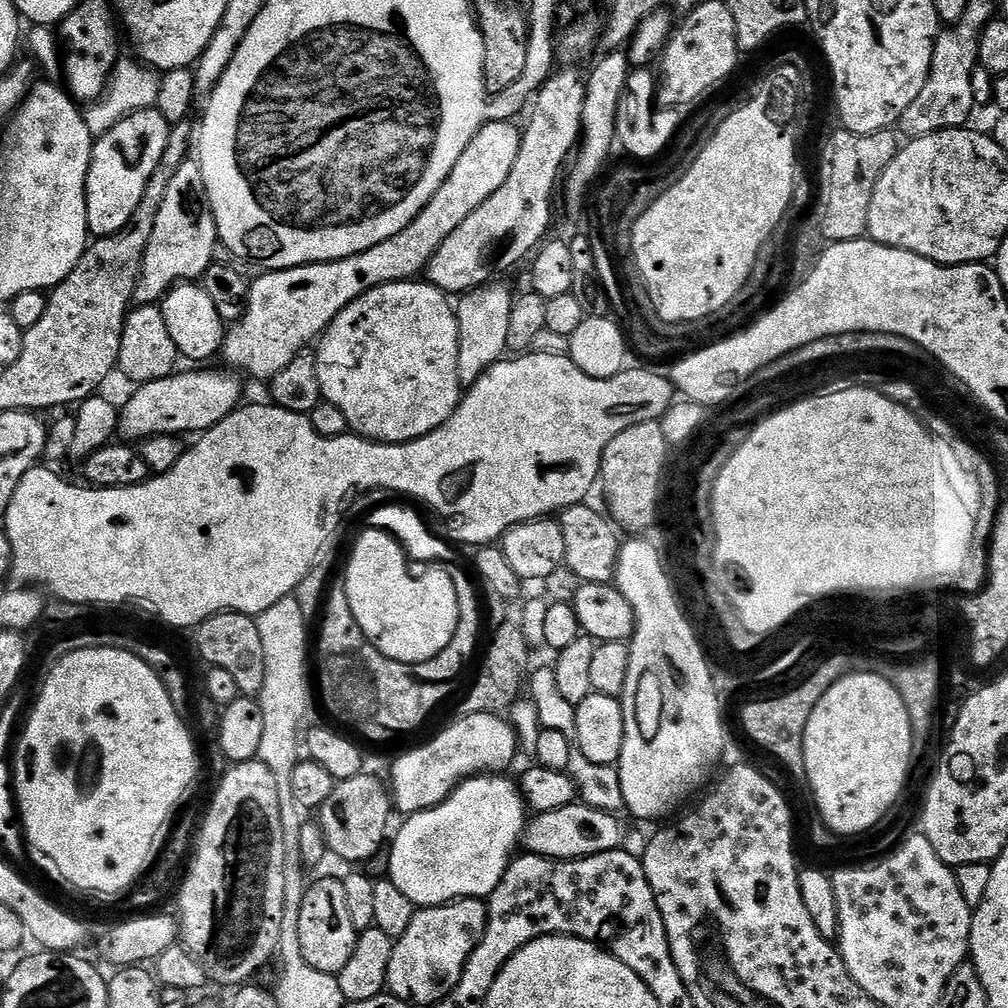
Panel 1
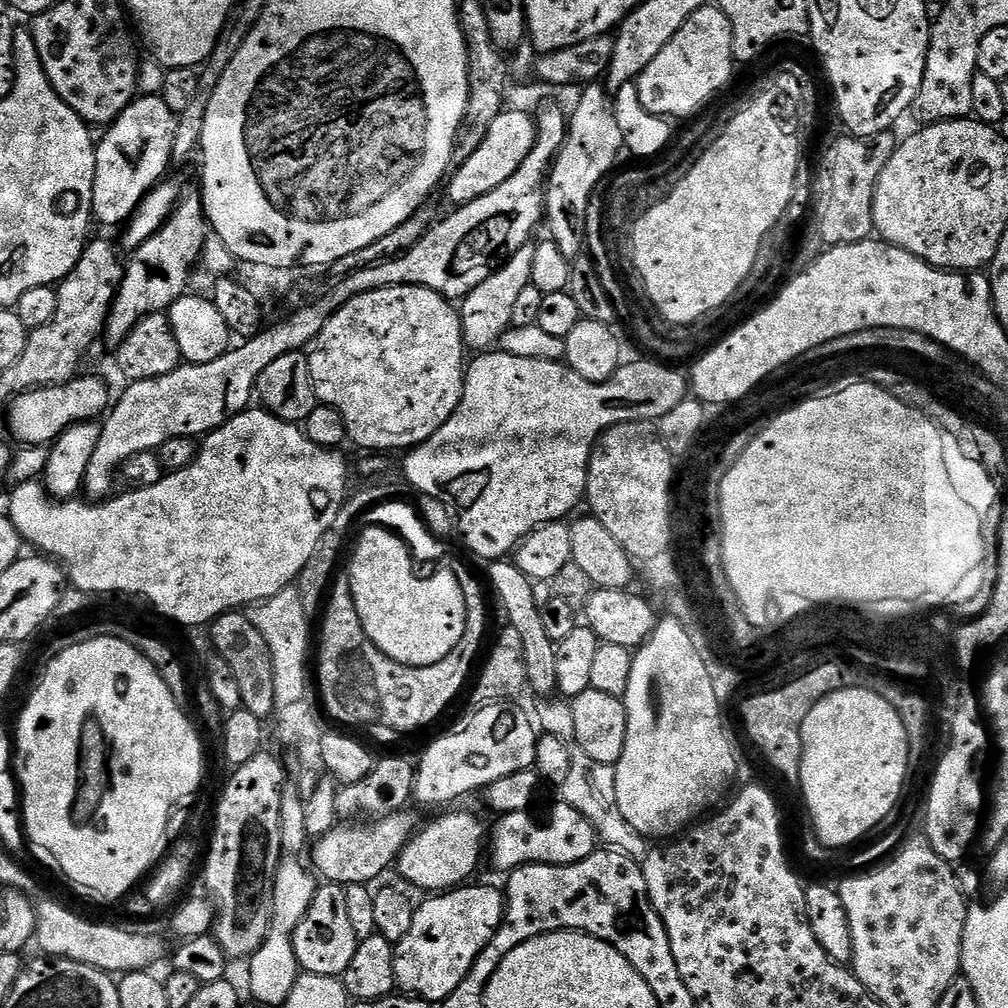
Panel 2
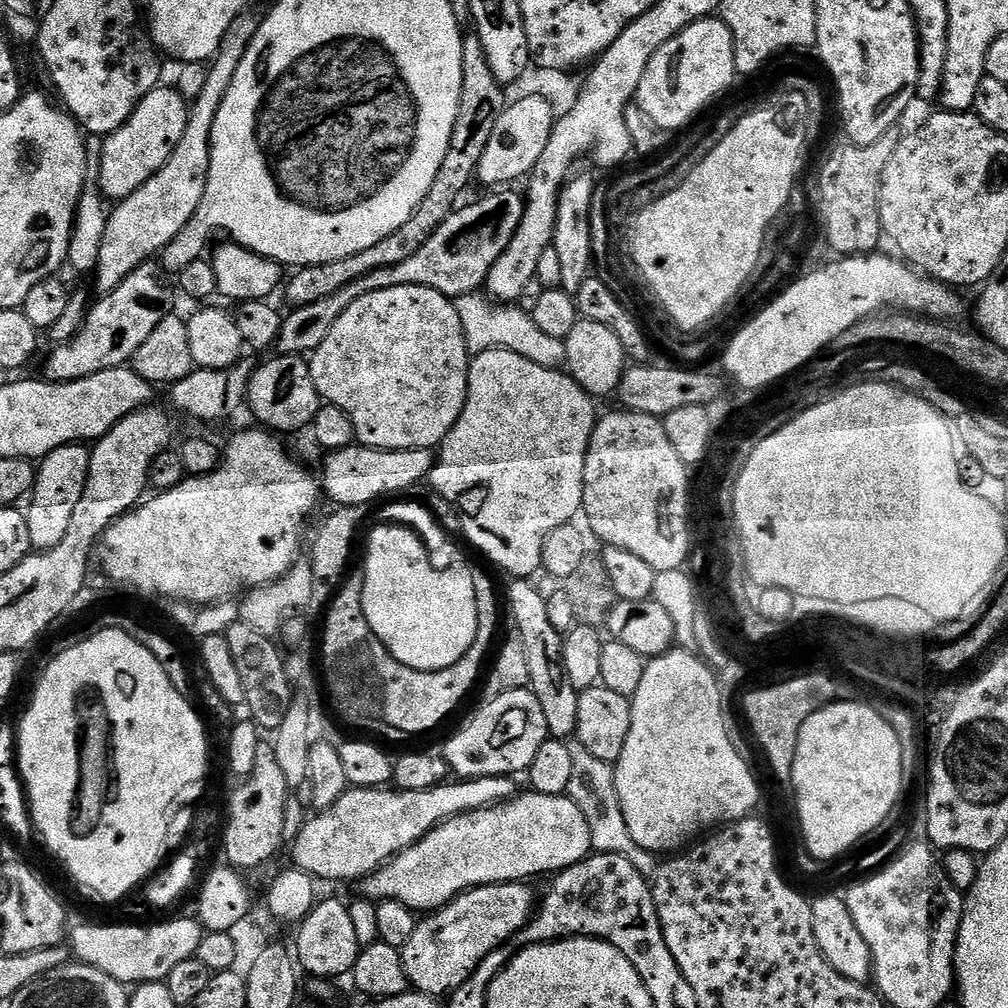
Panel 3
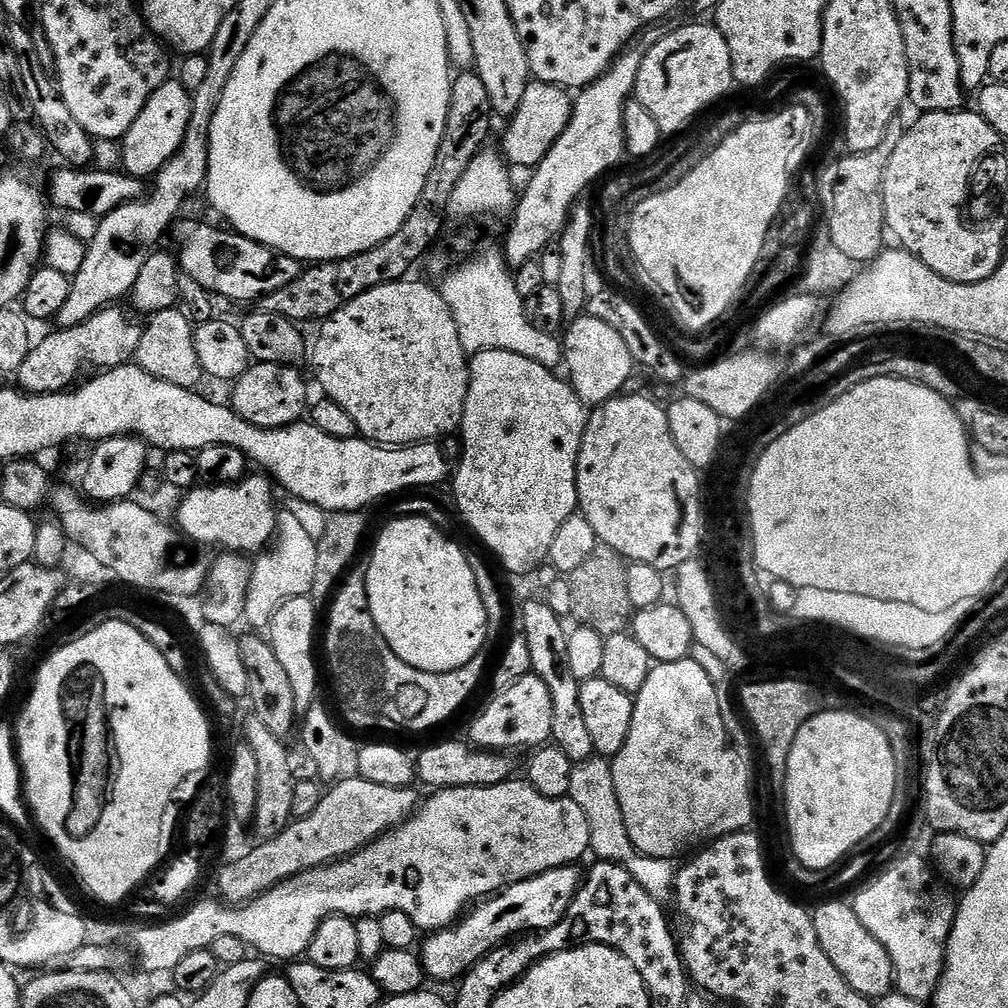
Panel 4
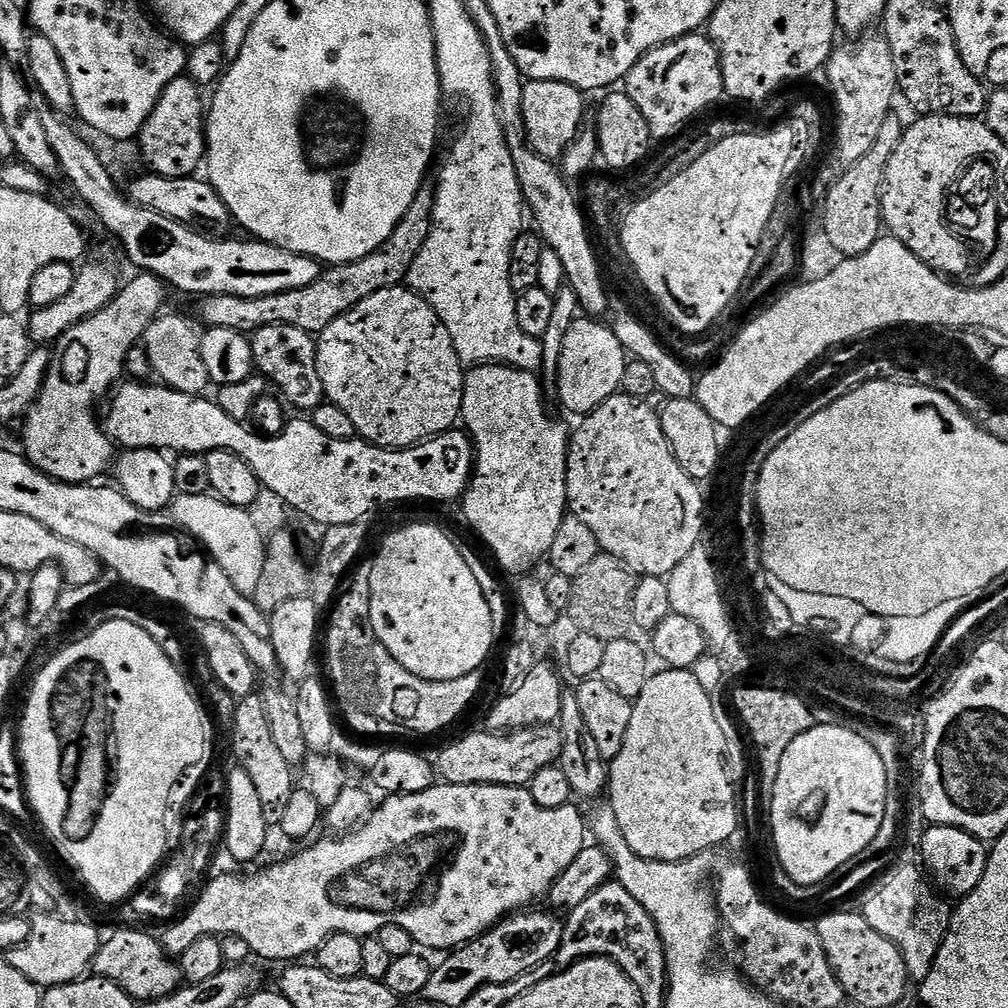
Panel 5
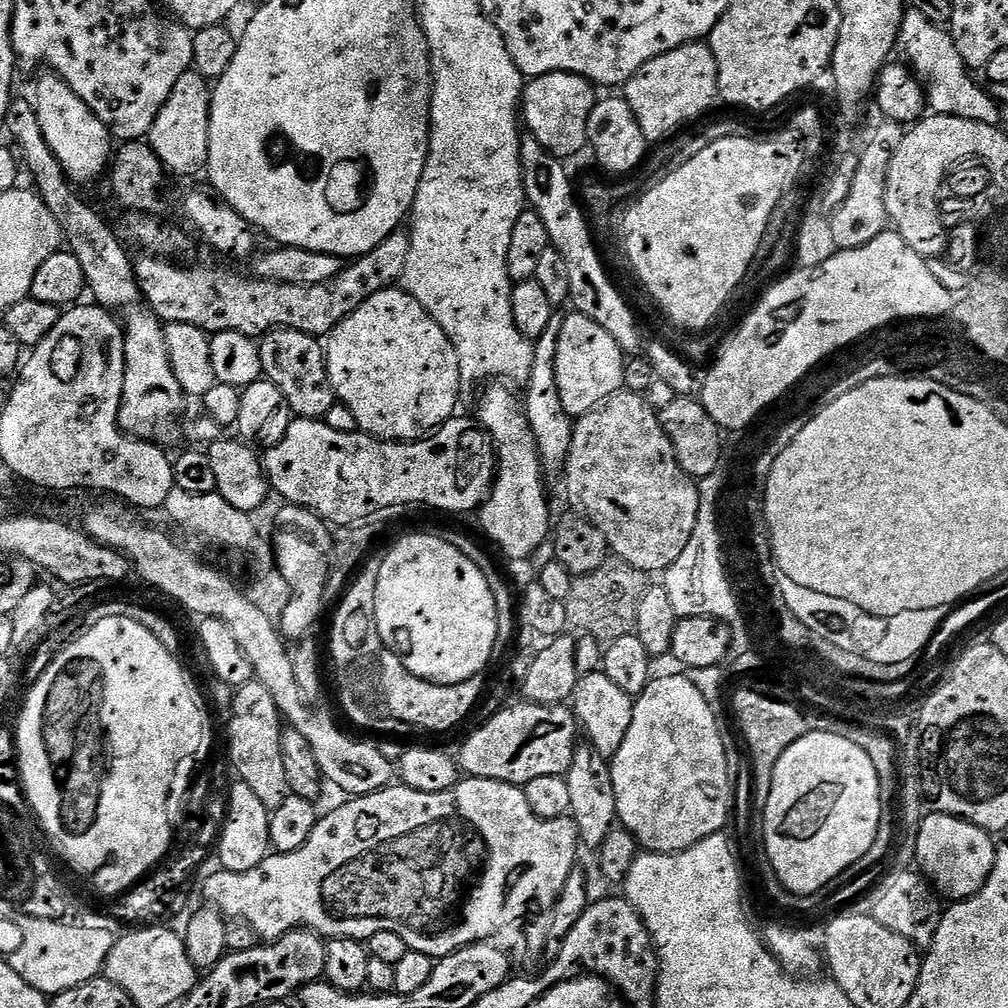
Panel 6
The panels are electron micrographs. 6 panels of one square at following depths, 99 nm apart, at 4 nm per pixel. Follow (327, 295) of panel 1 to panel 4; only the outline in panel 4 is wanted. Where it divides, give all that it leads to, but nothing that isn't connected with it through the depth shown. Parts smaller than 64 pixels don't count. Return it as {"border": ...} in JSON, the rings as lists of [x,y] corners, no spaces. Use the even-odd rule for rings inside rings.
{"border":[[[530,82],[526,86],[526,95],[522,98],[522,106],[507,121],[508,129],[504,132],[504,148],[502,155],[509,165],[517,164],[520,168],[535,169],[536,165],[546,158],[550,146],[558,142],[562,130],[570,122],[573,97],[565,89],[554,84]]]}

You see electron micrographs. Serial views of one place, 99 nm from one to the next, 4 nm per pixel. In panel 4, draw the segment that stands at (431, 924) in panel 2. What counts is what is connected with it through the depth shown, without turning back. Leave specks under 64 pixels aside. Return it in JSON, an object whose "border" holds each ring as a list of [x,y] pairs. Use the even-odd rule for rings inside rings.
{"border":[[[576,864],[558,866],[554,870],[546,870],[534,878],[526,878],[522,882],[503,888],[495,896],[489,896],[477,903],[475,907],[464,913],[450,928],[431,933],[428,940],[419,949],[418,955],[424,967],[424,975],[429,981],[453,980],[459,981],[464,973],[469,972],[479,960],[491,957],[497,948],[509,943],[513,938],[523,937],[525,934],[539,934],[558,926],[562,918],[566,918],[566,912],[570,910],[570,904],[574,902],[576,891],[582,883],[582,872],[579,872]]]}

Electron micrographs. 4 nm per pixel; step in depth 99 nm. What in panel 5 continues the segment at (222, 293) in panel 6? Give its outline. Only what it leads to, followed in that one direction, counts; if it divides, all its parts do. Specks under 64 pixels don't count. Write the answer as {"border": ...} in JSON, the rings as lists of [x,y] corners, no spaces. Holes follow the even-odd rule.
{"border":[[[424,183],[414,202],[410,202],[410,210],[406,210],[390,238],[386,238],[378,251],[366,254],[366,258],[325,267],[318,282],[310,282],[310,286],[302,286],[302,290],[286,290],[282,294],[266,294],[262,298],[205,296],[199,301],[201,318],[208,328],[238,330],[245,334],[256,332],[262,326],[275,324],[298,326],[298,330],[313,334],[326,330],[326,326],[330,326],[334,318],[342,318],[350,310],[354,310],[358,302],[366,302],[370,294],[378,294],[378,290],[387,288],[399,288],[407,281],[410,266],[414,266],[414,258],[418,258],[418,250],[422,250],[422,246],[426,246],[430,238],[435,197],[435,183]]]}

